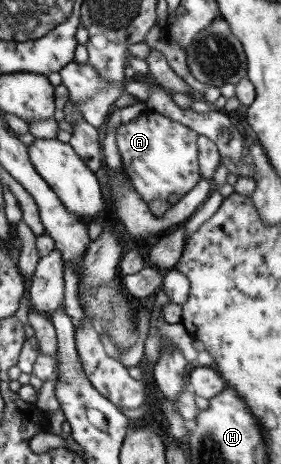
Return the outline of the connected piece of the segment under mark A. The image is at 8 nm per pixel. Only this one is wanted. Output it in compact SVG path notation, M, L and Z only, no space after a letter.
M144 109L136 118L118 125L115 143L121 157L123 175L157 218L164 215L182 195L190 192L201 178L197 163L197 133L162 117L152 109Z

